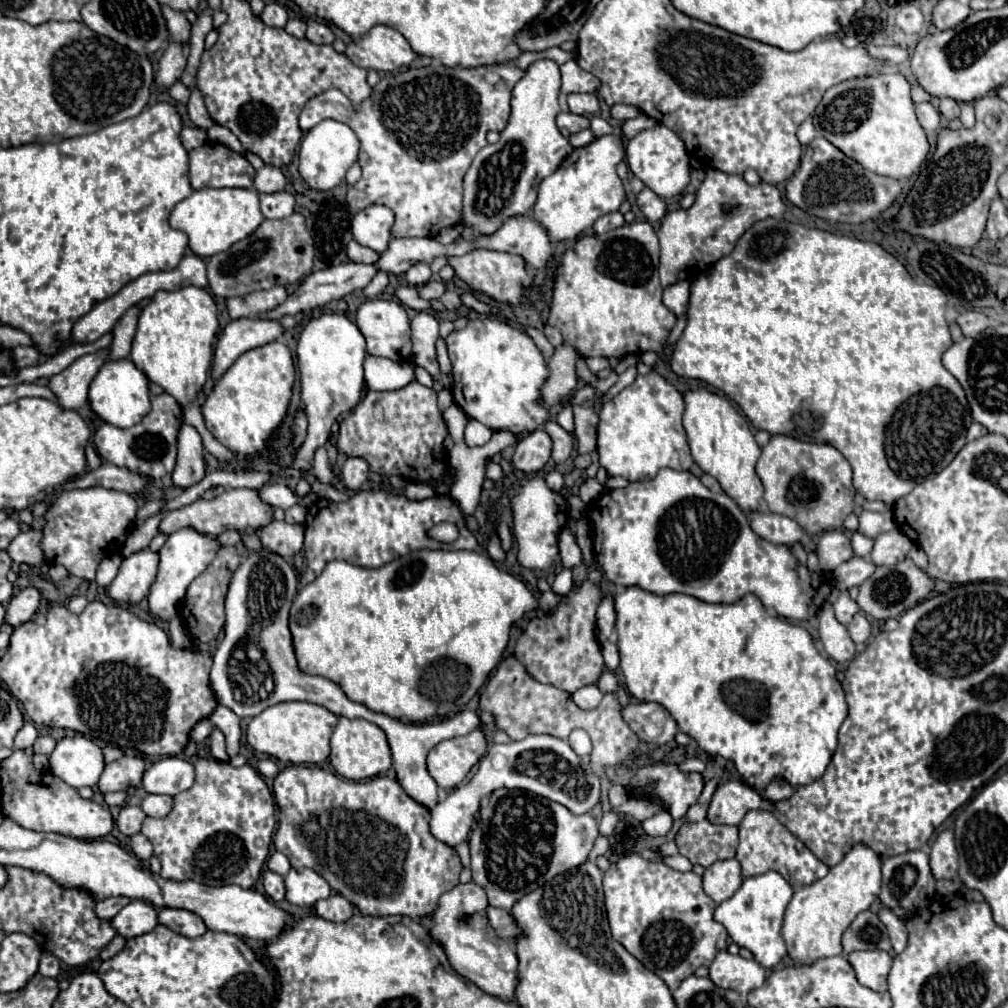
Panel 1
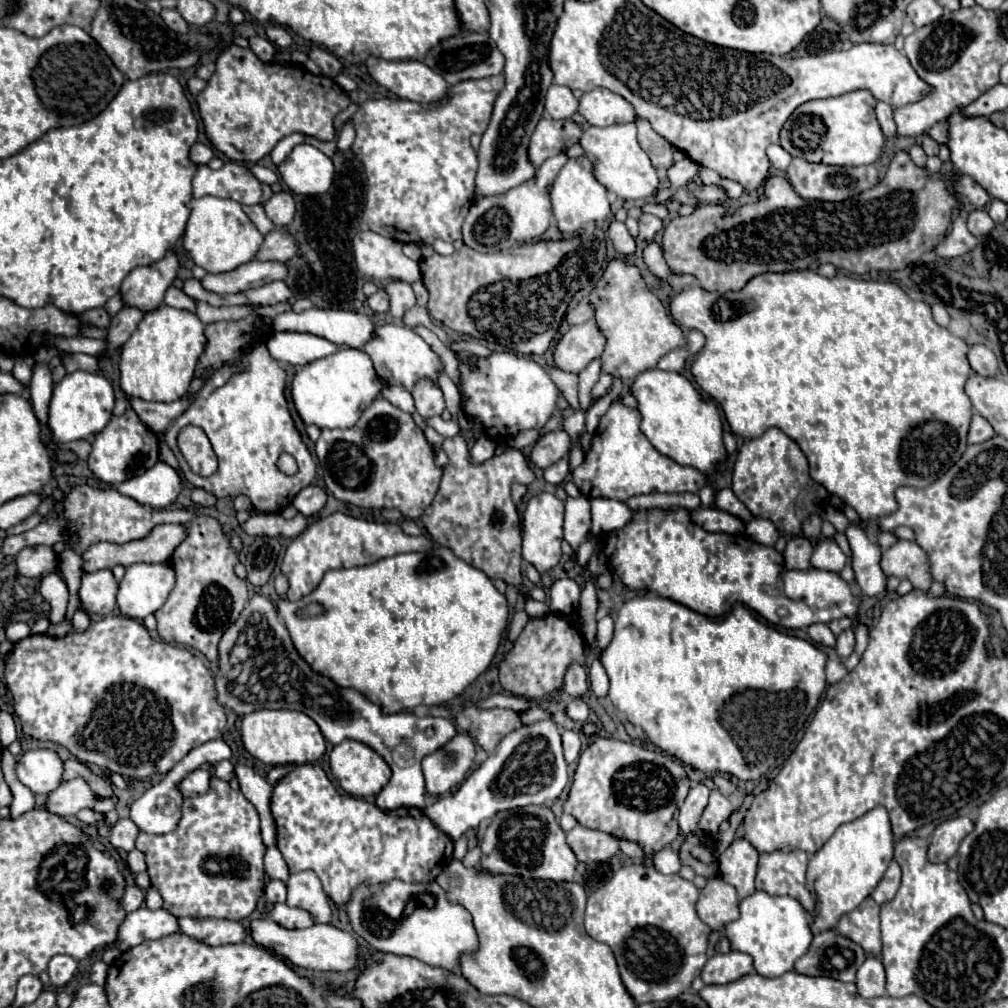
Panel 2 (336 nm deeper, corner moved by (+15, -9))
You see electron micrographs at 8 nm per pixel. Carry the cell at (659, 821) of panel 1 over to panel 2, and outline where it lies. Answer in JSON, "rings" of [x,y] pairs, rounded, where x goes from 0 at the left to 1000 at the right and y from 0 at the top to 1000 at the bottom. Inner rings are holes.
{"rings":[[[633,855],[617,859],[607,869],[605,875],[594,879],[583,889],[579,921],[589,933],[599,935],[607,940],[615,960],[617,974],[633,996],[671,990],[679,982],[685,982],[687,972],[694,968],[694,962],[702,952],[700,948],[702,931],[708,923],[692,911],[688,903],[690,893],[692,893],[692,883],[687,875],[677,873],[673,867],[659,869],[651,865],[647,859],[639,859]]]}

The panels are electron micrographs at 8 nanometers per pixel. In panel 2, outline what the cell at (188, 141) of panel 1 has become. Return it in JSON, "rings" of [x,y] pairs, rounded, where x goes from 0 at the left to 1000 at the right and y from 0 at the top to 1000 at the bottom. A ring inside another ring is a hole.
{"rings":[[[194,141],[194,143],[188,147],[188,159],[190,159],[192,163],[206,163],[206,161],[210,159],[210,155],[212,155],[210,147],[206,147],[206,145],[198,143],[198,141]]]}

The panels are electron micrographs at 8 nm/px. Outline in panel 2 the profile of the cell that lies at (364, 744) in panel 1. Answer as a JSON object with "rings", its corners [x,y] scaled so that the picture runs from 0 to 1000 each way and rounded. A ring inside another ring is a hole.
{"rings":[[[341,734],[331,740],[325,756],[337,782],[349,790],[371,790],[387,772],[387,760],[381,752],[353,734]]]}

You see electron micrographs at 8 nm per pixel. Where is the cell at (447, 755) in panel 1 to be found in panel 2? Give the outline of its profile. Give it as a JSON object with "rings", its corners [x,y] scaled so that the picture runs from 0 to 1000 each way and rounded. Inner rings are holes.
{"rings":[[[452,728],[446,736],[419,754],[423,784],[427,788],[442,788],[450,780],[456,780],[470,756],[470,750],[470,734],[464,728]]]}

